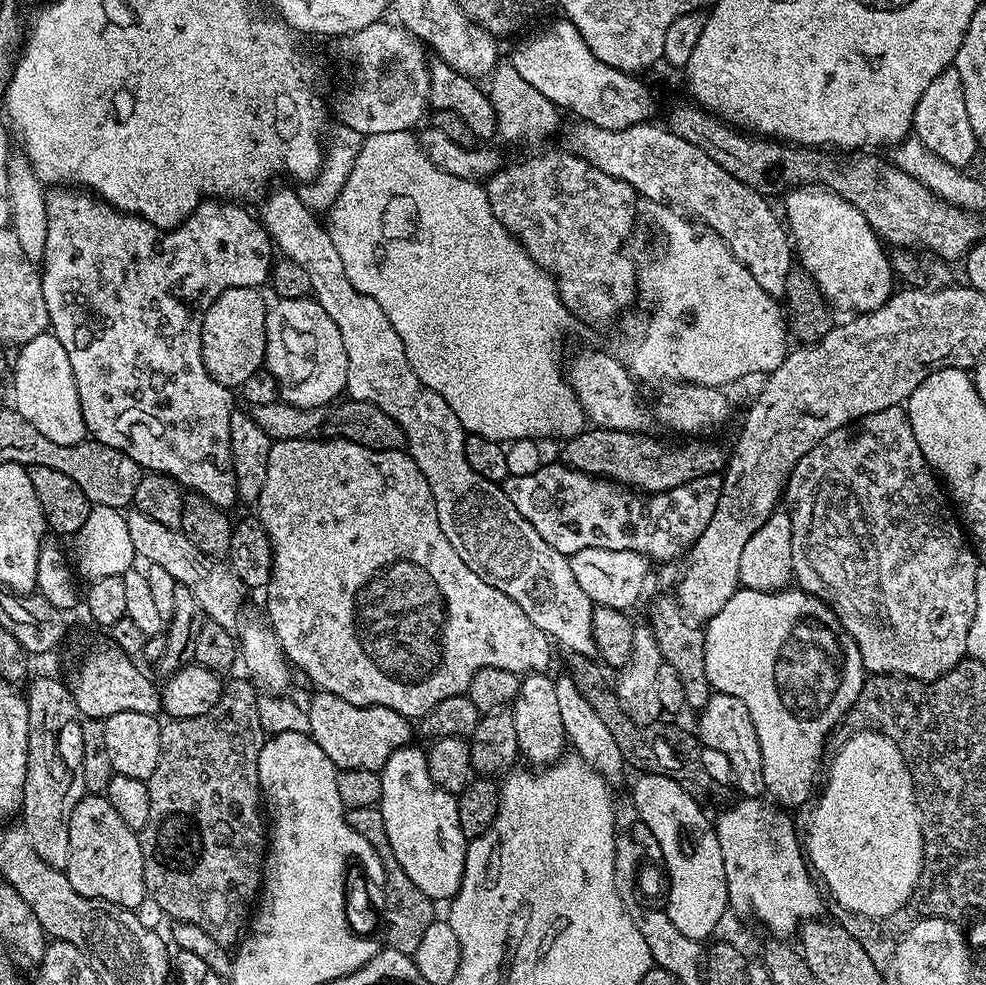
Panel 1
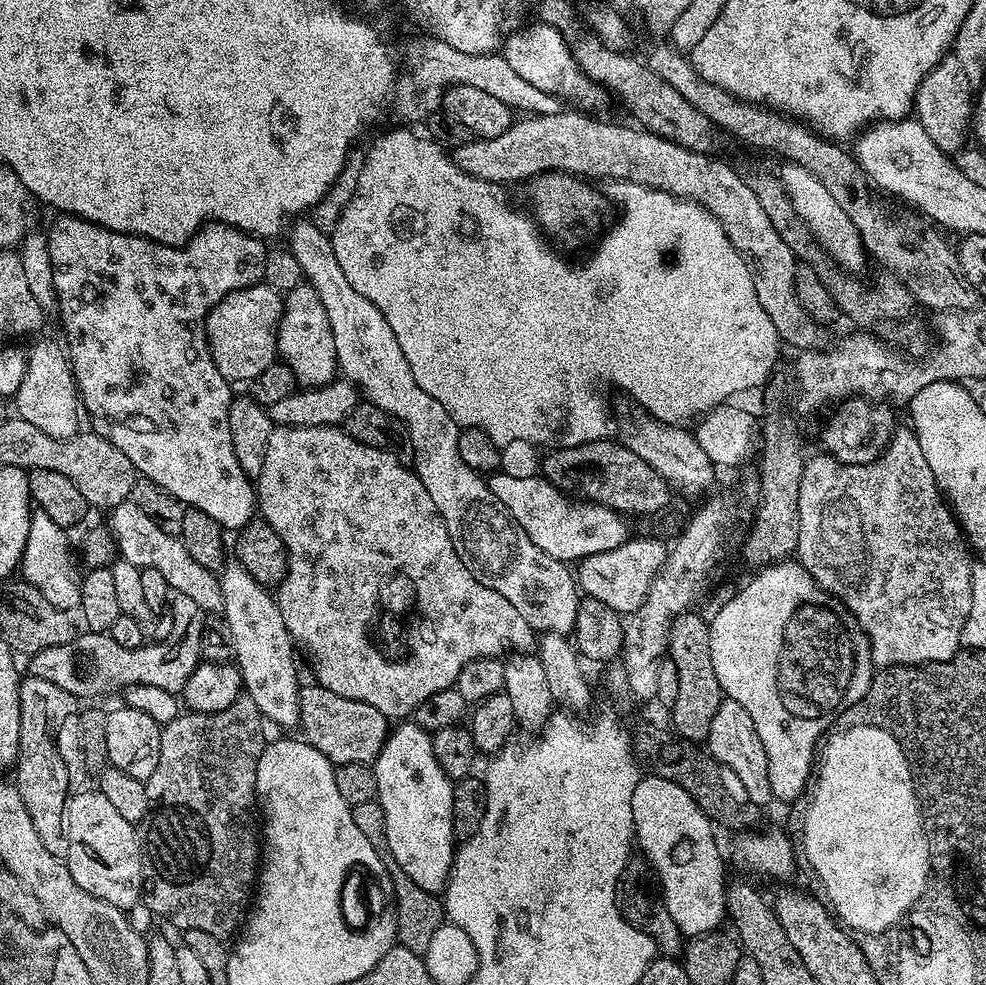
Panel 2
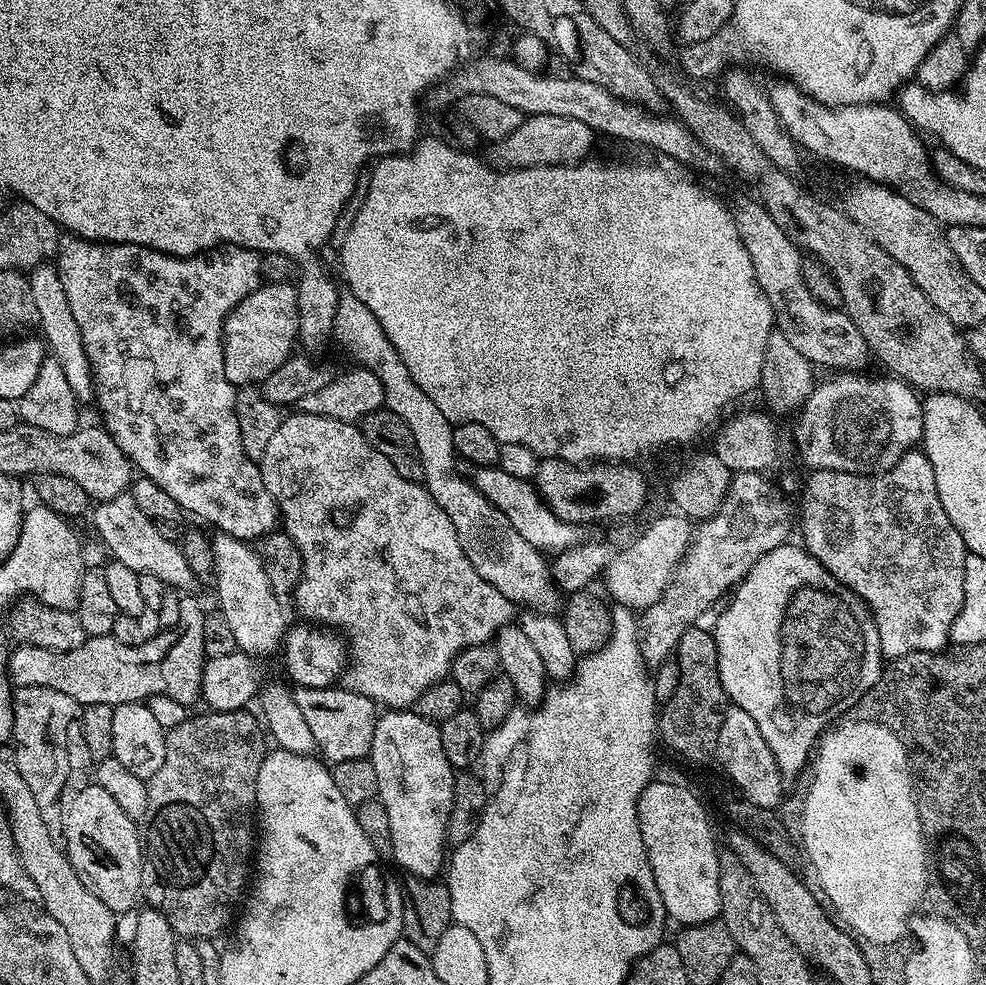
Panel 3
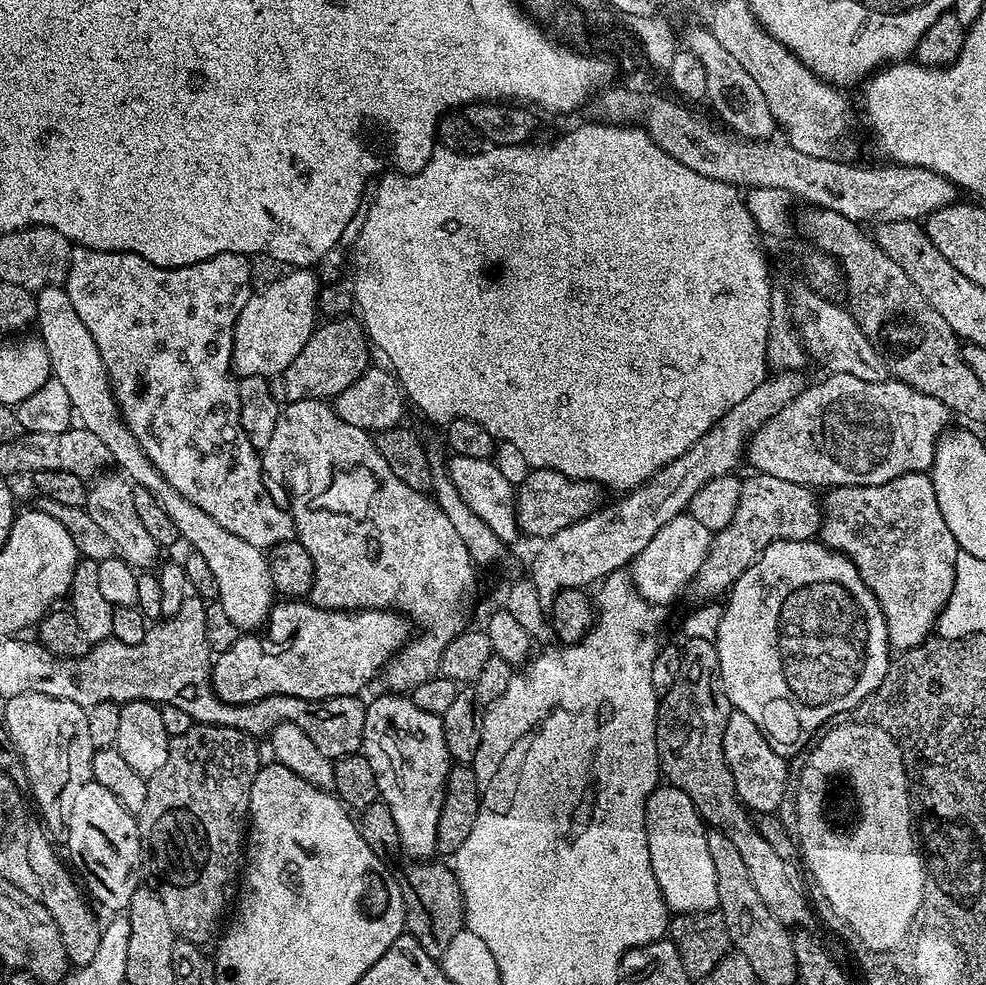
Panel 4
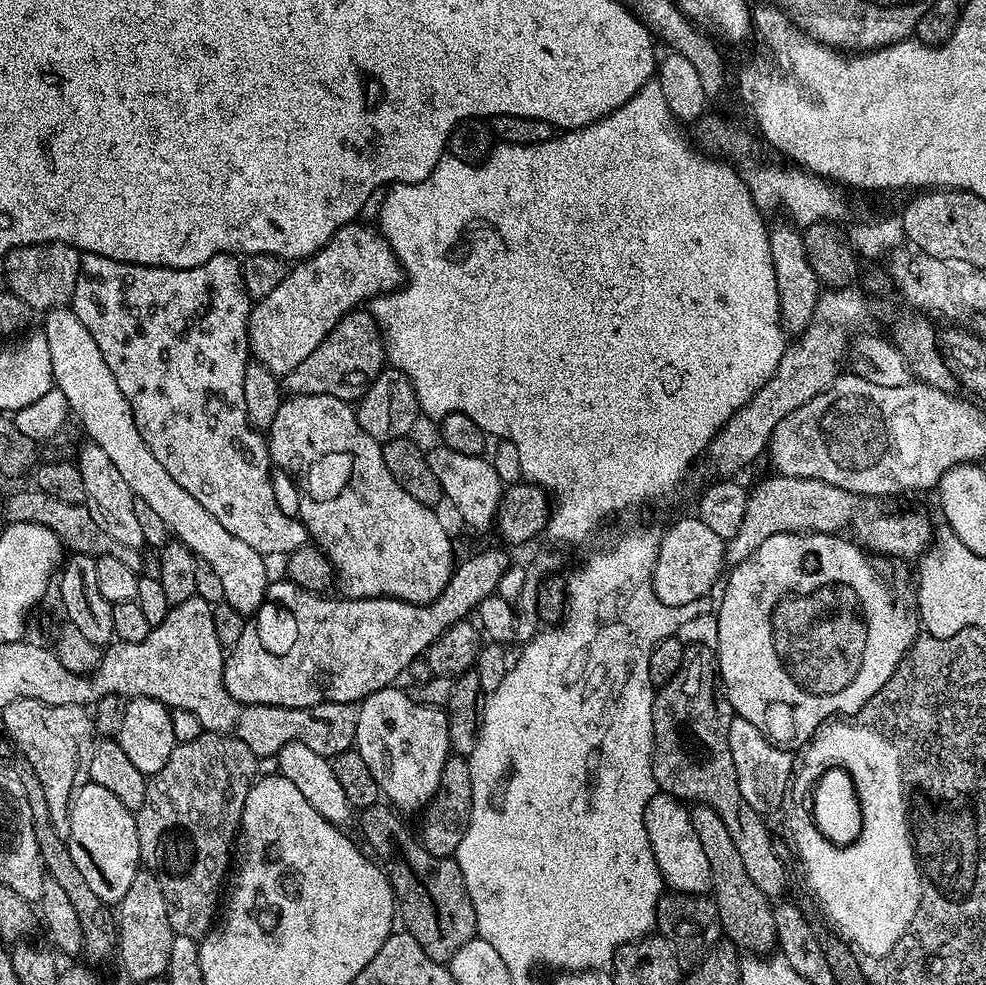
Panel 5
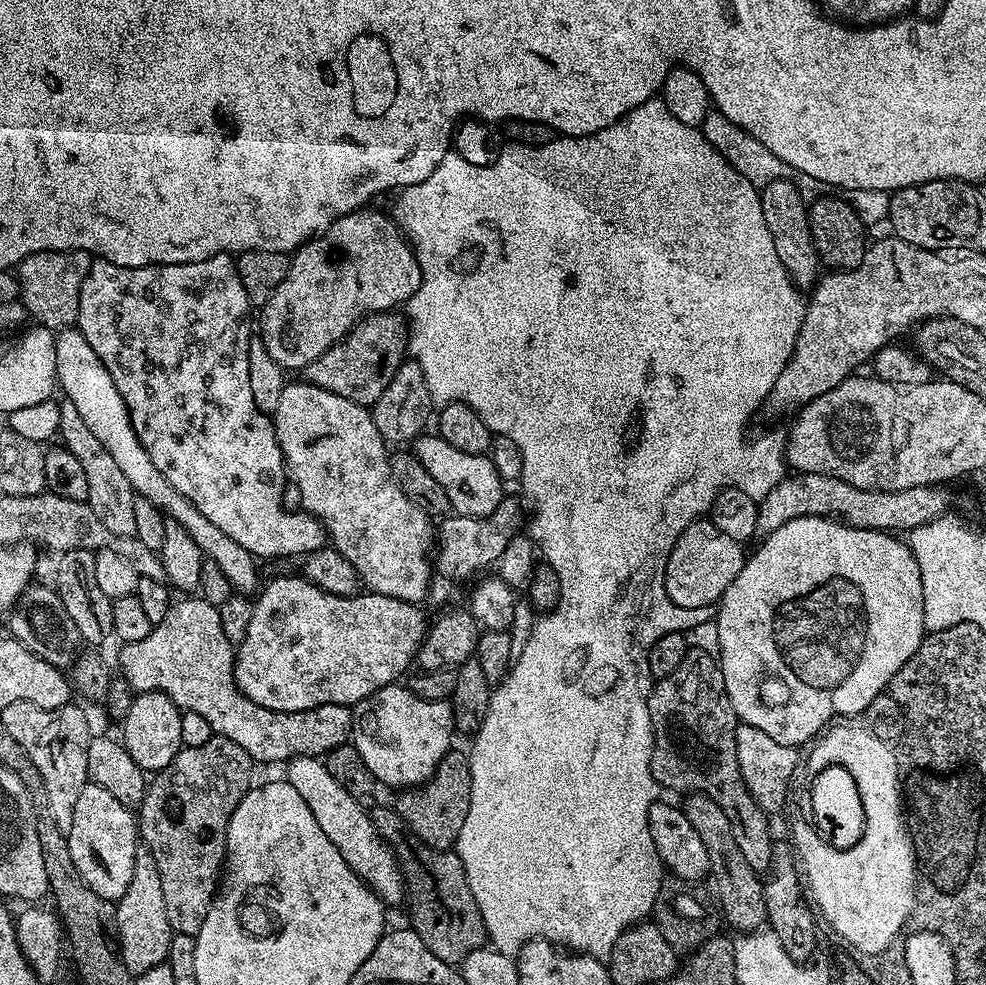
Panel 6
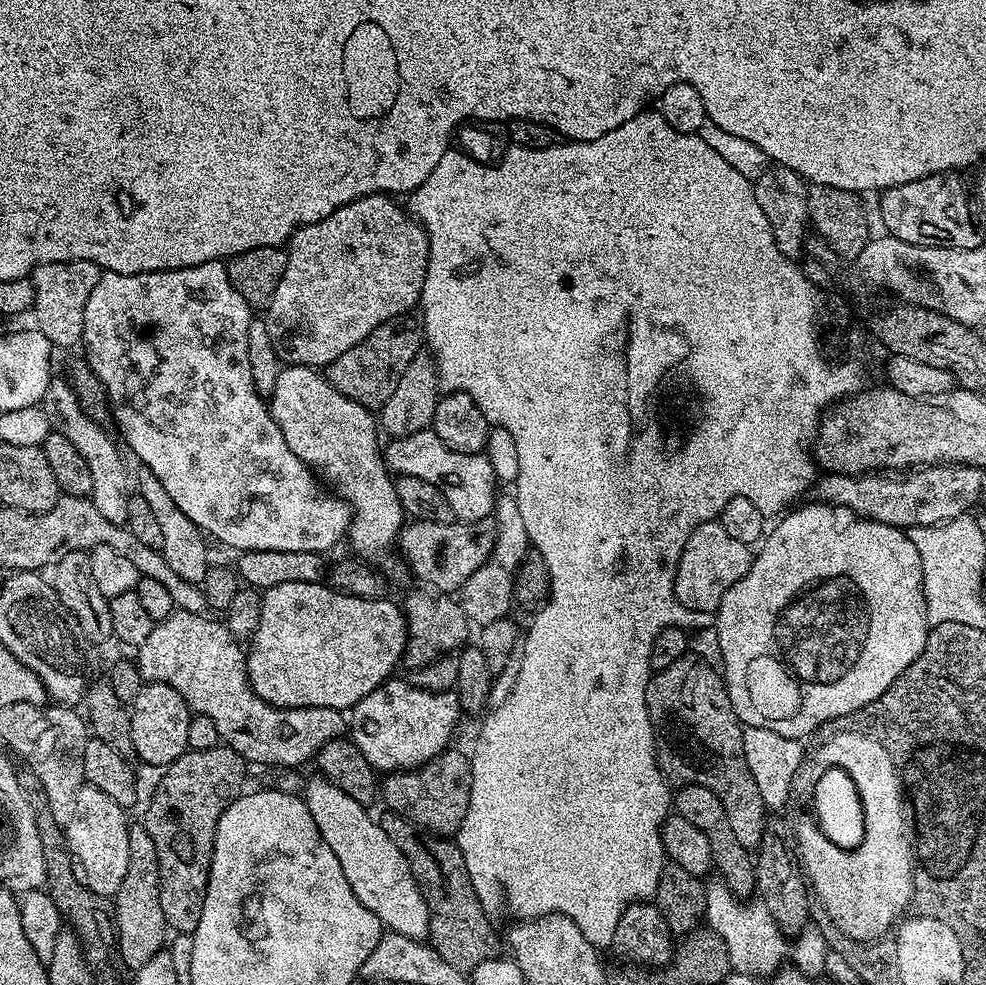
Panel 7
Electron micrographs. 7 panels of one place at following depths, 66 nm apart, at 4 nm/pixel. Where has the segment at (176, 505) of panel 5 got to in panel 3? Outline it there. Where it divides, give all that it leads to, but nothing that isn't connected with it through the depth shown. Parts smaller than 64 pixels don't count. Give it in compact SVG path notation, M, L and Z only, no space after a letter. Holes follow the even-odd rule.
M51 263L40 264L31 269L28 285L30 295L34 298L34 307L38 309L38 332L51 359L62 366L67 380L70 381L70 390L74 390L77 401L91 401L94 396L94 385L90 358L86 358L86 346L82 342L82 332L78 330L78 322L74 322L74 314L70 314L70 302L66 302L66 290L62 290L60 275ZM216 534L211 537L214 554L214 589L220 599L218 611L226 618L230 630L234 633L237 649L253 658L268 656L281 647L286 623L281 597L270 590L266 582L266 570L260 562L255 547L251 543L233 536Z

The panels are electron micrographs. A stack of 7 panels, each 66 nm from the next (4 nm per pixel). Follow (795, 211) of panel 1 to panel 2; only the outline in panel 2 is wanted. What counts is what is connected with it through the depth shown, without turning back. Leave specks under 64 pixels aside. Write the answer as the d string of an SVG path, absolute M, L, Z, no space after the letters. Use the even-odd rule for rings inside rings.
M785 159L783 163L784 165L778 168L778 175L800 221L808 227L809 234L818 241L819 247L841 268L852 274L859 273L861 271L859 268L863 266L864 260L866 261L864 243L854 222L846 216L846 210L838 206L830 190L826 190L826 186L822 186L822 182L814 178L810 170L806 170L806 166L795 164L789 159Z

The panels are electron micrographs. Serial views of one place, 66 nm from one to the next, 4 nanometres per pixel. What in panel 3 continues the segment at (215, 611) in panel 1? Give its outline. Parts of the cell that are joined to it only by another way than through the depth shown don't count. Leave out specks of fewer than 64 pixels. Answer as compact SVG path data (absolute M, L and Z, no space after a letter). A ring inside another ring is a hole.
M130 492L116 495L112 499L97 503L92 510L90 520L93 520L97 532L105 546L110 550L110 556L122 562L124 566L138 574L153 574L165 586L180 592L190 592L198 581L183 549L173 540L166 539L147 518Z

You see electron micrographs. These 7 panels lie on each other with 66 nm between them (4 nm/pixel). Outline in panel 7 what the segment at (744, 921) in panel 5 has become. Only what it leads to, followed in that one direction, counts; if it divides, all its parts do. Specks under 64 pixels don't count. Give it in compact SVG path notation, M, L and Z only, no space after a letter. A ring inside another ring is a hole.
M680 784L677 789L677 792L675 789L674 795L671 797L671 807L674 809L675 815L686 818L686 822L698 826L698 830L702 830L702 834L706 834L706 842L710 842L712 867L715 875L720 875L717 876L719 883L724 884L741 898L755 893L756 865L753 853L744 848L742 842L738 842L733 828L730 827L730 822L726 819L726 810L722 810L722 802L718 802L718 798L712 791L706 790L706 786Z

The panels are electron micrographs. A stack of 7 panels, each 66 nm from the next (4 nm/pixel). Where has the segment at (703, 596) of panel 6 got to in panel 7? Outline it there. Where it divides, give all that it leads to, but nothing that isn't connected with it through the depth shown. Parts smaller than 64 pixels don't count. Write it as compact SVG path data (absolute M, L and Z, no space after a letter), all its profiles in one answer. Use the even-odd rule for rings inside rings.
M719 522L698 525L694 534L690 534L676 567L674 592L678 602L692 614L715 613L722 602L722 594L726 594L726 590L746 574L746 570L750 570L753 555L749 545L738 542L738 538L730 538Z

